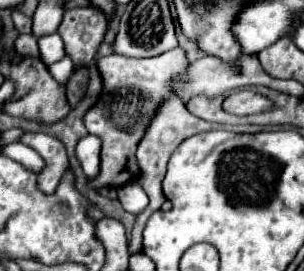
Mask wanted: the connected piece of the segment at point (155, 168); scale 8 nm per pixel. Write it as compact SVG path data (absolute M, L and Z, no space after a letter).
M169 92L169 94L165 96L163 104L159 106L159 112L153 116L153 120L151 120L151 124L147 126L147 132L145 132L143 140L137 144L137 152L135 152L135 158L137 158L137 164L139 164L139 170L141 170L137 182L139 182L141 188L147 192L147 196L149 196L149 206L135 218L135 226L133 226L131 240L129 240L129 254L141 252L141 248L143 248L143 238L141 238L143 228L145 228L145 224L147 224L147 220L149 220L151 214L153 214L155 210L159 210L161 204L165 202L165 196L163 196L163 192L161 192L161 180L165 178L167 162L169 162L169 158L171 158L171 152L173 152L185 138L195 136L195 134L199 134L199 132L217 130L217 128L219 128L217 124L207 124L207 122L199 120L197 116L193 116L193 114L185 108L185 104L177 98L175 92L173 92L173 94Z

